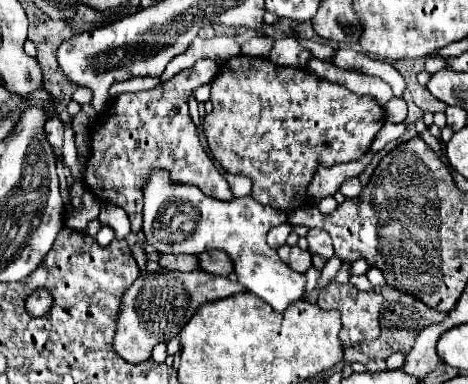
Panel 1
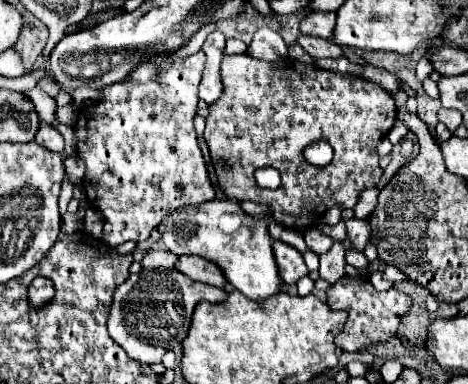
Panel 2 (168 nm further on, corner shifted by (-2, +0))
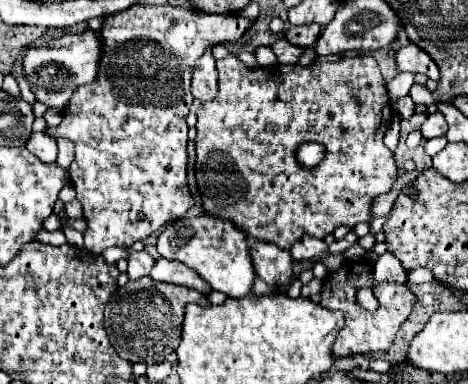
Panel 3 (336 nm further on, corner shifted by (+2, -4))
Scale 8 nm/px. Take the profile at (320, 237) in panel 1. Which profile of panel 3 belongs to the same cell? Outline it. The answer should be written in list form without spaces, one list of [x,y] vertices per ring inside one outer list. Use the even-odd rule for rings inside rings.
[[[306,236],[306,238],[300,238],[300,240],[292,246],[290,254],[292,254],[294,260],[308,260],[308,258],[316,258],[316,256],[324,254],[326,250],[328,250],[328,244],[326,244],[324,240]]]

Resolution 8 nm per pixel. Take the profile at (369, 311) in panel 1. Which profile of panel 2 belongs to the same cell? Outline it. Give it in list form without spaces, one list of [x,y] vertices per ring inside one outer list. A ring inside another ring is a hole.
[[[344,276],[336,284],[332,284],[326,290],[326,294],[328,294],[328,306],[332,310],[348,312],[348,320],[346,320],[342,332],[334,340],[334,344],[346,352],[356,352],[356,350],[368,348],[372,344],[386,342],[398,330],[400,316],[410,310],[410,298],[404,292],[400,292],[396,288],[390,288],[386,292],[376,292],[368,278]]]

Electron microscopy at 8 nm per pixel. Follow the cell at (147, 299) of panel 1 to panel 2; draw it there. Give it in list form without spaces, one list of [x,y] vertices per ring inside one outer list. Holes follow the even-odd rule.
[[[142,270],[130,274],[130,278],[120,284],[114,292],[114,302],[108,318],[110,338],[126,350],[130,358],[142,364],[156,364],[174,346],[182,344],[188,334],[194,306],[202,300],[224,302],[228,292],[222,288],[206,286],[186,278],[178,270]]]

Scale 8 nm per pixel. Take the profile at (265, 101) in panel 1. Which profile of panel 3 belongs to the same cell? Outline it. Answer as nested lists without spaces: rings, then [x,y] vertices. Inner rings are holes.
[[[360,54],[356,58],[350,60],[338,60],[338,62],[316,62],[310,66],[284,66],[284,64],[274,64],[274,66],[260,66],[256,70],[248,70],[242,66],[242,62],[236,56],[226,56],[222,60],[216,62],[218,68],[218,94],[214,100],[202,104],[196,112],[198,116],[198,124],[196,124],[196,186],[198,192],[202,196],[202,208],[204,214],[210,214],[214,218],[222,218],[222,220],[230,220],[234,222],[246,236],[252,236],[256,240],[262,242],[272,242],[284,250],[290,250],[292,244],[302,238],[304,234],[310,234],[314,238],[324,238],[328,234],[332,234],[338,226],[348,226],[354,228],[360,222],[370,222],[374,218],[372,214],[372,202],[376,196],[388,192],[392,188],[392,184],[398,178],[398,168],[394,162],[394,152],[386,148],[386,144],[382,142],[384,132],[394,116],[390,100],[388,100],[388,92],[386,92],[386,82],[380,74],[380,68],[376,64],[376,60],[370,54]],[[304,142],[320,142],[326,146],[326,154],[320,160],[320,164],[316,164],[314,168],[304,168],[298,160],[296,160],[296,150],[300,144]]]

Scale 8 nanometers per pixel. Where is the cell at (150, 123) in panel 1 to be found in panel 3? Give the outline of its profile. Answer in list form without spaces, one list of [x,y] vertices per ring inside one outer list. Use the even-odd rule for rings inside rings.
[[[134,4],[130,8],[126,8],[124,12],[112,14],[104,20],[104,26],[98,30],[98,36],[102,38],[102,58],[98,62],[98,78],[86,86],[78,86],[78,90],[74,90],[70,102],[64,108],[64,118],[60,122],[60,126],[56,128],[46,128],[46,134],[52,138],[68,138],[76,142],[76,158],[72,162],[72,166],[68,168],[70,174],[70,182],[76,190],[76,200],[82,204],[84,210],[84,220],[86,220],[86,230],[84,230],[84,248],[90,250],[92,254],[100,254],[104,248],[110,246],[118,246],[118,248],[130,248],[136,240],[144,240],[146,236],[150,236],[152,232],[160,230],[164,224],[178,220],[186,214],[186,210],[194,204],[190,190],[188,190],[188,182],[186,182],[186,142],[188,142],[188,126],[186,126],[186,114],[190,112],[190,104],[192,104],[192,92],[190,92],[190,78],[192,78],[192,70],[196,60],[212,46],[216,44],[226,44],[226,42],[236,42],[242,38],[242,34],[254,24],[252,18],[244,18],[244,16],[236,16],[236,14],[206,14],[206,12],[194,12],[194,10],[186,10],[186,8],[178,8],[178,6],[142,6],[142,4]]]

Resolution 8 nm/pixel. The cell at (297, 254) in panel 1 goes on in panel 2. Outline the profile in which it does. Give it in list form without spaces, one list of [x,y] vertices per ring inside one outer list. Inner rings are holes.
[[[276,240],[272,244],[272,248],[274,248],[274,256],[276,256],[276,262],[278,262],[280,276],[286,284],[294,284],[298,278],[308,274],[308,266],[304,264],[302,254],[294,246]]]

